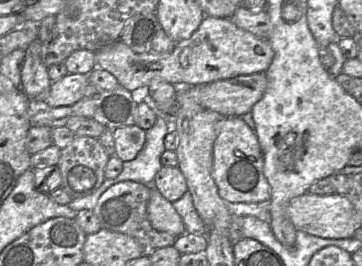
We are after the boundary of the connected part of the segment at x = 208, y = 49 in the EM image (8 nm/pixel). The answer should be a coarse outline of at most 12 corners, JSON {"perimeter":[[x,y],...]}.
{"perimeter":[[205,16],[172,52],[119,39],[96,67],[141,94],[266,72],[267,39]]}

